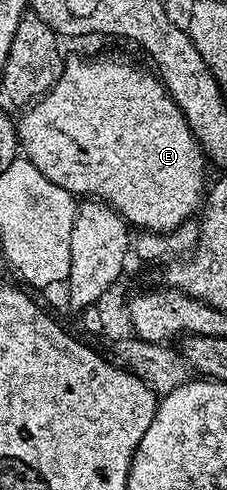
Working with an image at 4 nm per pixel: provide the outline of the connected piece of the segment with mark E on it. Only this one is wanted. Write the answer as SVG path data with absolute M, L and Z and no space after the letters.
M68 56L63 62L63 74L59 82L51 88L50 93L34 102L24 112L28 113L23 118L18 118L17 134L22 156L31 161L33 167L37 167L37 171L41 171L41 175L53 179L53 183L57 183L57 187L65 187L65 191L69 191L72 195L87 193L83 195L102 199L110 208L122 216L128 226L135 228L136 225L137 228L143 229L142 231L147 233L172 233L176 227L184 225L184 223L192 220L200 212L201 206L205 201L205 186L208 184L207 169L209 170L209 162L204 157L199 140L193 135L185 115L179 110L174 99L167 96L167 89L163 86L163 82L159 80L158 76L150 68L147 69L142 69L139 65L130 65L127 61L118 61L115 57Z

